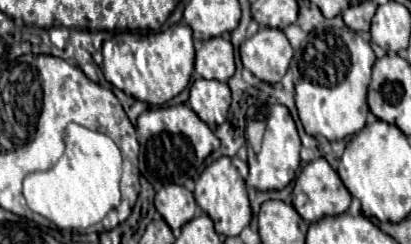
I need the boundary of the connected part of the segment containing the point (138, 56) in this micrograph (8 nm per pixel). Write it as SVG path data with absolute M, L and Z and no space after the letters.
M171 25L165 31L141 33L123 31L103 43L103 75L117 89L123 89L129 97L145 101L149 105L165 105L179 95L191 81L193 73L193 35L187 25Z

